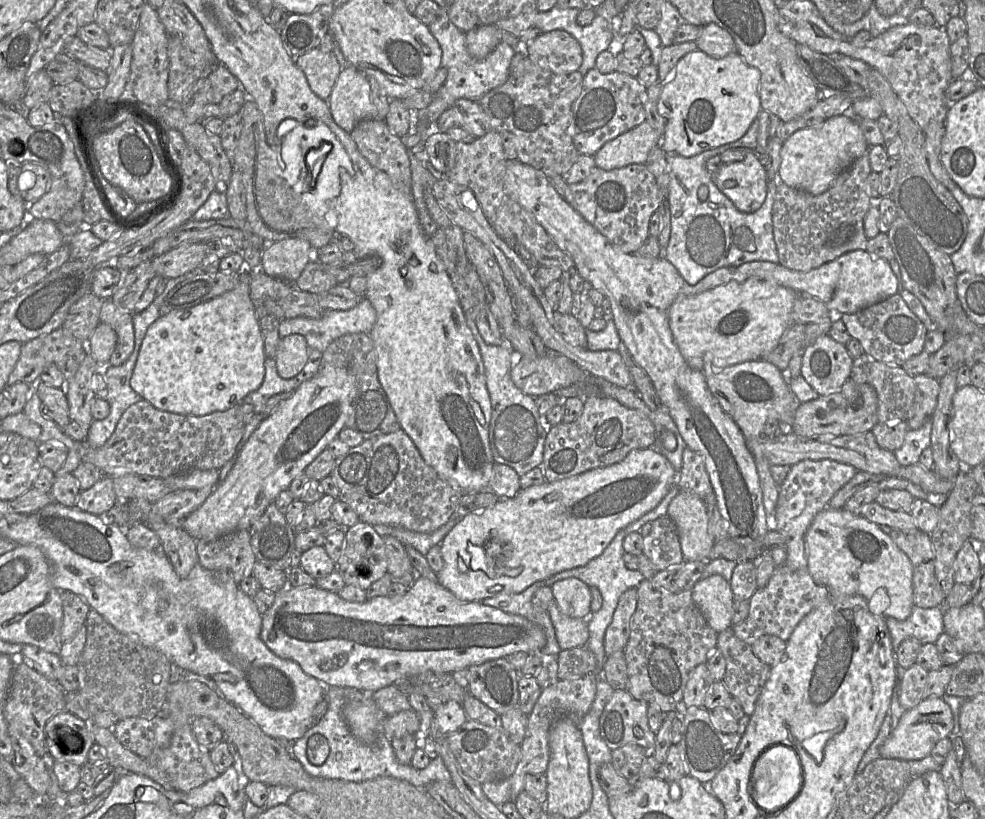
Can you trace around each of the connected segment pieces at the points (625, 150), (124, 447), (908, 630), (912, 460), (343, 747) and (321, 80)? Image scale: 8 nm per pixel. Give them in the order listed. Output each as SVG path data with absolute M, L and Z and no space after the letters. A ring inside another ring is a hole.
M647 121L620 134L605 143L593 156L595 165L605 171L622 168L631 164L645 164L649 152L656 145L661 145L662 136Z
M34 388L23 412L41 428L41 435L36 443L58 441L68 450L76 451L81 462L92 463L106 476L144 475L170 478L193 470L220 470L236 454L246 428L240 407L241 405L236 405L226 411L190 416L159 410L141 399L122 414L112 436L98 449L68 437L64 430L47 418Z
M915 607L911 615L904 621L887 618L886 623L891 635L892 646L896 653L899 645L908 638L917 639L923 644L935 644L944 633L944 609L942 607Z
M932 416L928 417L921 428L908 429L904 444L894 453L901 466L910 466L919 463L921 453L931 447Z
M326 687L325 692L327 699L325 714L317 724L311 725L301 738L294 741L292 749L293 757L301 763L308 774L313 777L341 779L352 782L363 782L379 776L390 776L405 780L421 789L435 781L452 782L451 775L439 755L434 759L430 759L425 768L416 769L410 764L402 764L397 760L391 742L383 734L382 730L378 734L376 741L371 745L361 742L351 733L344 716L344 707L351 702L363 699L365 694L369 694L369 692L349 687ZM314 734L323 735L329 745L328 757L321 765L311 763L307 757L307 743Z
M316 47L295 58L305 74L311 90L321 99L328 101L333 86L342 70L333 52L323 52Z

